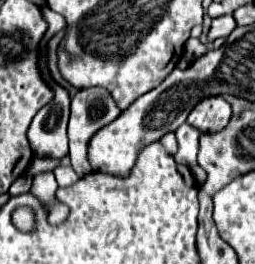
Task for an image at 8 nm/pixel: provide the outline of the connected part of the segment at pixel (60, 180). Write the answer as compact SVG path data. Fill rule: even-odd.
M57 167L53 171L59 187L69 187L79 180L79 176L69 167Z

